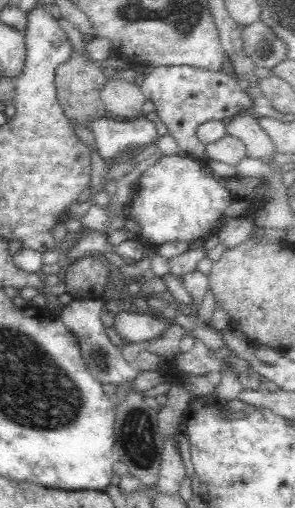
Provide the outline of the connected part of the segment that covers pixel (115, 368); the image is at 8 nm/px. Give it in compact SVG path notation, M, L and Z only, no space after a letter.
M74 298L68 305L64 305L61 311L60 320L66 325L66 328L78 339L80 348L82 348L82 357L84 364L90 370L90 374L100 382L100 384L126 385L136 379L139 370L133 369L122 356L121 349L114 347L105 333L105 327L102 324L102 309L106 301L104 299L80 300Z

